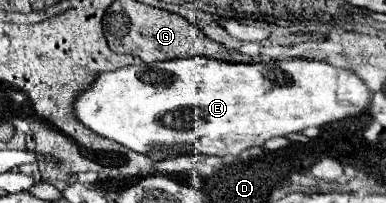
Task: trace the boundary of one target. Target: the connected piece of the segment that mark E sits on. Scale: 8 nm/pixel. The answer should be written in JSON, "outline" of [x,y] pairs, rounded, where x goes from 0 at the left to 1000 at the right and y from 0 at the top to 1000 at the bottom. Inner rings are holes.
{"outline":[[[503,276],[503,286],[477,286],[477,296],[430,296],[430,305],[404,305],[404,315],[342,315],[342,325],[306,335],[306,345],[295,345],[295,355],[264,355],[264,365],[254,365],[254,374],[249,374],[249,394],[233,414],[233,433],[223,433],[218,453],[207,453],[207,463],[202,463],[202,483],[192,493],[192,571],[202,581],[202,601],[212,601],[212,611],[218,611],[223,631],[233,631],[238,650],[249,650],[249,660],[259,660],[259,670],[269,670],[269,680],[285,680],[285,690],[295,690],[295,700],[306,700],[306,709],[326,719],[332,739],[347,739],[347,749],[358,749],[358,759],[378,759],[383,778],[394,778],[394,788],[404,788],[404,798],[430,788],[435,768],[518,749],[518,759],[544,759],[544,768],[565,768],[565,778],[575,778],[575,813],[588,818],[596,803],[596,783],[604,778],[604,764],[617,768],[622,754],[627,764],[624,798],[637,798],[637,764],[640,798],[642,788],[653,788],[653,778],[661,778],[661,729],[681,729],[653,719],[679,719],[689,690],[699,690],[699,680],[710,680],[710,670],[741,670],[741,660],[751,660],[751,650],[777,650],[777,640],[788,640],[788,631],[798,631],[798,621],[839,621],[839,611],[855,611],[855,601],[870,601],[870,591],[902,581],[902,571],[927,571],[927,562],[938,562],[943,542],[953,542],[953,522],[959,522],[959,443],[948,433],[948,414],[943,414],[943,404],[938,404],[917,355],[907,355],[907,345],[886,345],[886,335],[865,335],[865,325],[845,315],[845,305],[819,305],[819,296],[710,296],[710,305],[679,305],[679,315],[596,315],[596,305],[570,305],[570,296],[549,296],[549,286],[534,286],[534,276]]]}

